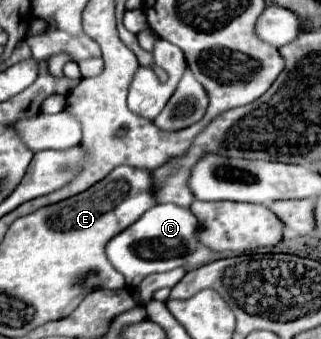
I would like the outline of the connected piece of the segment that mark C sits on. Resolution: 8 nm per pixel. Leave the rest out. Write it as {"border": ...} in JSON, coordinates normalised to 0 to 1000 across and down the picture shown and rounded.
{"border":[[[492,602],[442,631],[430,655],[355,696],[330,726],[330,755],[355,791],[386,808],[393,838],[417,850],[474,802],[523,802],[548,785],[573,785],[579,755],[617,726],[617,649],[592,614],[555,602]]]}

